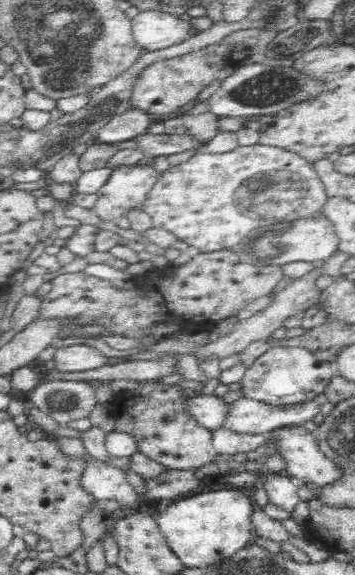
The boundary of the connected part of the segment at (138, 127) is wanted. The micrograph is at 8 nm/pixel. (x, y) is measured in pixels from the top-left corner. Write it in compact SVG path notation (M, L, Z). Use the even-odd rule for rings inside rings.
M130 108L123 115L114 117L107 125L96 131L96 142L99 144L118 144L147 133L150 128L150 117L136 108Z

